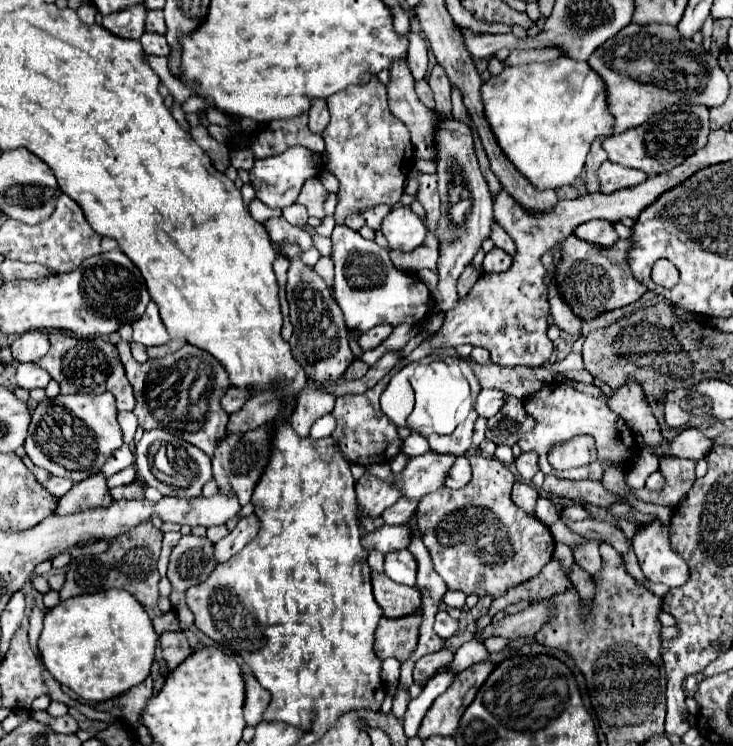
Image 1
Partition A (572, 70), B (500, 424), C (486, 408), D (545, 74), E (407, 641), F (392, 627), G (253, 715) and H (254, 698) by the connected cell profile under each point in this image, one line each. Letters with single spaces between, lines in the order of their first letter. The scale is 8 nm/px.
A D
B
C
E F
G H

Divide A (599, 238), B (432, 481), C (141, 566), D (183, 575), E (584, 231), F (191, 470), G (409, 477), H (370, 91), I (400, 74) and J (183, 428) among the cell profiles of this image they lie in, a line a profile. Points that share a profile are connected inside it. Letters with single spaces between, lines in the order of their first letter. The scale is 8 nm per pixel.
A E
B G
C
D
F
H
I
J

